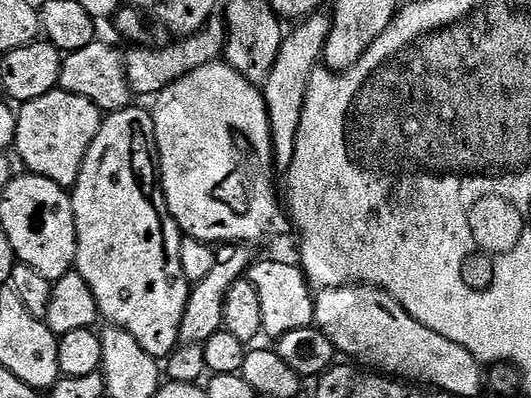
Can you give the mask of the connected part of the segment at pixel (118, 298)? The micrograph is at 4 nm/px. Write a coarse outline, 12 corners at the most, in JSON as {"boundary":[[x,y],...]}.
{"boundary":[[152,113],[104,115],[76,273],[158,360],[191,300]]}

